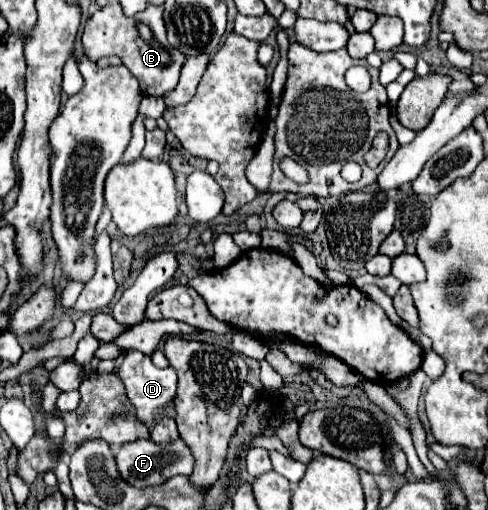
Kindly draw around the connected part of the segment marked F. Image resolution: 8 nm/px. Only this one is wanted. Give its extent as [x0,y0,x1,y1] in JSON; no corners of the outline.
[115,439,193,487]

